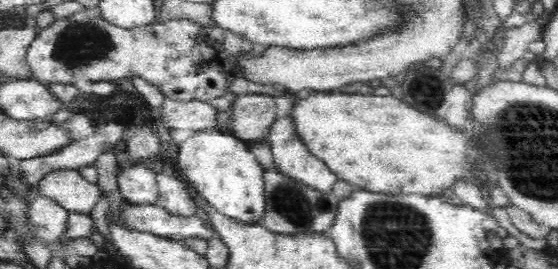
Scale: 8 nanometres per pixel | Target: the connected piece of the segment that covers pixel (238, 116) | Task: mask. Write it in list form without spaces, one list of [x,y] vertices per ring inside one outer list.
[[[246,93],[236,96],[231,106],[234,122],[231,133],[244,142],[263,139],[264,130],[278,118],[276,98],[268,94]]]

